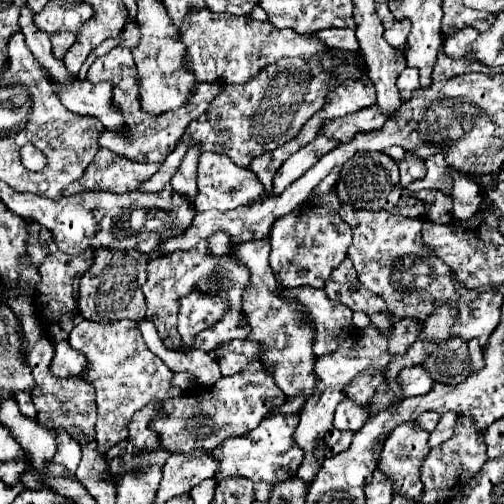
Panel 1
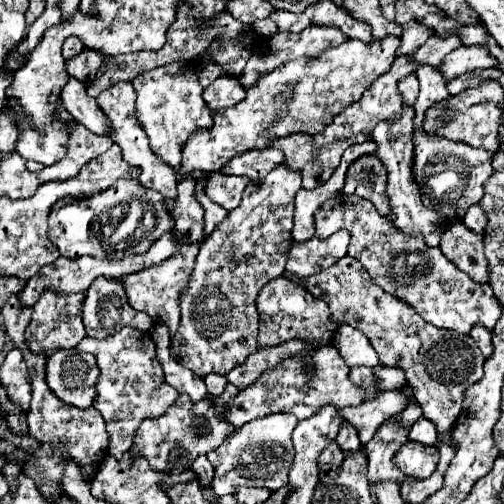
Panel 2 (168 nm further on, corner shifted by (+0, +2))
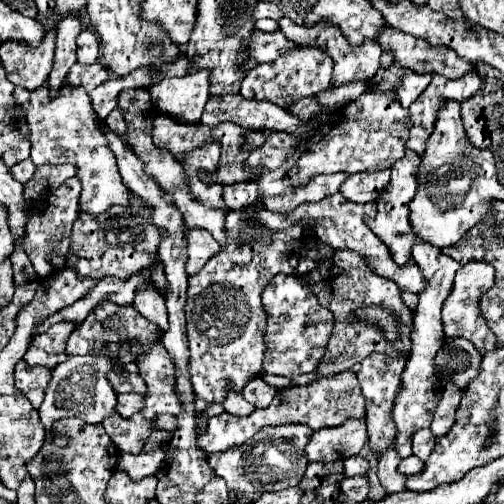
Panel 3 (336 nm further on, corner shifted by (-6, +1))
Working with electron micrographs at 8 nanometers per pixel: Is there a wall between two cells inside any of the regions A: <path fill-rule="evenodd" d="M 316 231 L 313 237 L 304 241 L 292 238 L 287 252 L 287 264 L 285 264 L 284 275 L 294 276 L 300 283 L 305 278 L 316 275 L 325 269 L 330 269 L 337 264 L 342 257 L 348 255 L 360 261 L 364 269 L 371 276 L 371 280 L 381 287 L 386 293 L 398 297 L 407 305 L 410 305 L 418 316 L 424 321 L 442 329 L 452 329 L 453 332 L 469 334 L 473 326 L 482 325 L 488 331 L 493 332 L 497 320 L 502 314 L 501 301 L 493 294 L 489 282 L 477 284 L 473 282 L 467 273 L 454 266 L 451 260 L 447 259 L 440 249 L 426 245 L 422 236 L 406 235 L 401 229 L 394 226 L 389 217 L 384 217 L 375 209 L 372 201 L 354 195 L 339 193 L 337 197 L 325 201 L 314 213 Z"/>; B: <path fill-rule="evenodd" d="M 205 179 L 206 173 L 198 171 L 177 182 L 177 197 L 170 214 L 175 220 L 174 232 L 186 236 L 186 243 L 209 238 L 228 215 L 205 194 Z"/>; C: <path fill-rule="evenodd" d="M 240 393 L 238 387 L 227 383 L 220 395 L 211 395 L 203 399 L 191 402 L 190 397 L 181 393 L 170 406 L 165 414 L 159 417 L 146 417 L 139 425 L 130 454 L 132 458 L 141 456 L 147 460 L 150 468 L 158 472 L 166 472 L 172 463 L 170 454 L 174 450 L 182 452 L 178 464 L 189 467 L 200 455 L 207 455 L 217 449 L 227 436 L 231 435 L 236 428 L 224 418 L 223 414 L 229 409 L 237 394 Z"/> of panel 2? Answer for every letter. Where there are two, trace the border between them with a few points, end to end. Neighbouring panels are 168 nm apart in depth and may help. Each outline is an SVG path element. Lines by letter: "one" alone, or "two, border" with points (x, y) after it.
A: two, border (314, 236), (324, 239), (339, 229), (343, 229), (350, 236), (347, 245), (348, 253)
B: two, border (188, 175), (195, 181), (194, 197), (203, 210), (204, 237)
C: one

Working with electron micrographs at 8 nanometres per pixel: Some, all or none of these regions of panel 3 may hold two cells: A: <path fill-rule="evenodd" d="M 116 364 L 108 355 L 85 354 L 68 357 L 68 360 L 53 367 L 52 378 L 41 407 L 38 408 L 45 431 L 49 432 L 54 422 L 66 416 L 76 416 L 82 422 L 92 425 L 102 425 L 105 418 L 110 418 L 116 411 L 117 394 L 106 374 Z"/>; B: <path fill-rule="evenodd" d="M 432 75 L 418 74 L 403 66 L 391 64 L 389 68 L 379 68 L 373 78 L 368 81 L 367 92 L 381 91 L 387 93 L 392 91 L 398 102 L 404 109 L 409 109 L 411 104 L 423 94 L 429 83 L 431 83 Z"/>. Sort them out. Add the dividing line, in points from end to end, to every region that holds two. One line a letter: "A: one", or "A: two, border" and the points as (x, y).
A: one
B: one

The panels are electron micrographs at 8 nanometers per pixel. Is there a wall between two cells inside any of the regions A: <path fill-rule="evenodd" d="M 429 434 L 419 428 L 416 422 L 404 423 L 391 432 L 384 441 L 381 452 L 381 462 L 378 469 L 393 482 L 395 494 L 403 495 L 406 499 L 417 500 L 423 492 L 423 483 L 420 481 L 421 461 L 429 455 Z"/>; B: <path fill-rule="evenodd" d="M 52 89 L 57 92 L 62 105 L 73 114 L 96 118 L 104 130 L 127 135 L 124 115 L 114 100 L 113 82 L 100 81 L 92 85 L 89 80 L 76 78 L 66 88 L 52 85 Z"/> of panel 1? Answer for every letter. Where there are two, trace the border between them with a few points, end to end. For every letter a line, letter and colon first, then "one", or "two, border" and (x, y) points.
A: one
B: one

